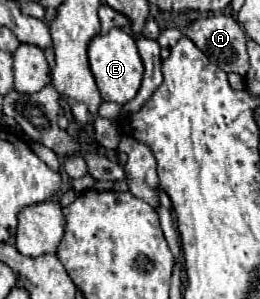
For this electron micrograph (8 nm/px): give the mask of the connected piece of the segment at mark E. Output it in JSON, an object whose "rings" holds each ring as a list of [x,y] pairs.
{"rings":[[[111,28],[107,34],[97,34],[89,42],[87,56],[89,56],[89,66],[95,76],[97,88],[105,102],[127,104],[129,100],[135,98],[143,80],[143,62],[137,52],[135,38],[131,34],[127,34],[121,28]]]}

